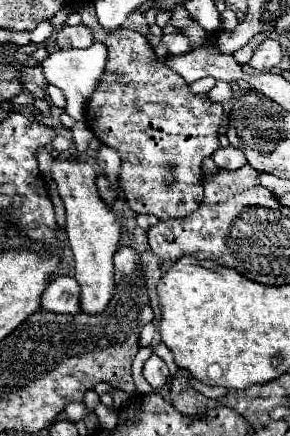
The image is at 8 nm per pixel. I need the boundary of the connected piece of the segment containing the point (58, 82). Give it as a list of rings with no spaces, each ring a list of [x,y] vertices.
[[[99,41],[87,49],[67,49],[67,51],[57,49],[43,61],[43,71],[47,81],[65,93],[67,97],[65,113],[71,115],[75,121],[85,119],[83,113],[85,113],[87,97],[91,97],[91,93],[95,91],[95,85],[99,85],[99,77],[103,77],[105,63],[107,63],[107,47]]]

